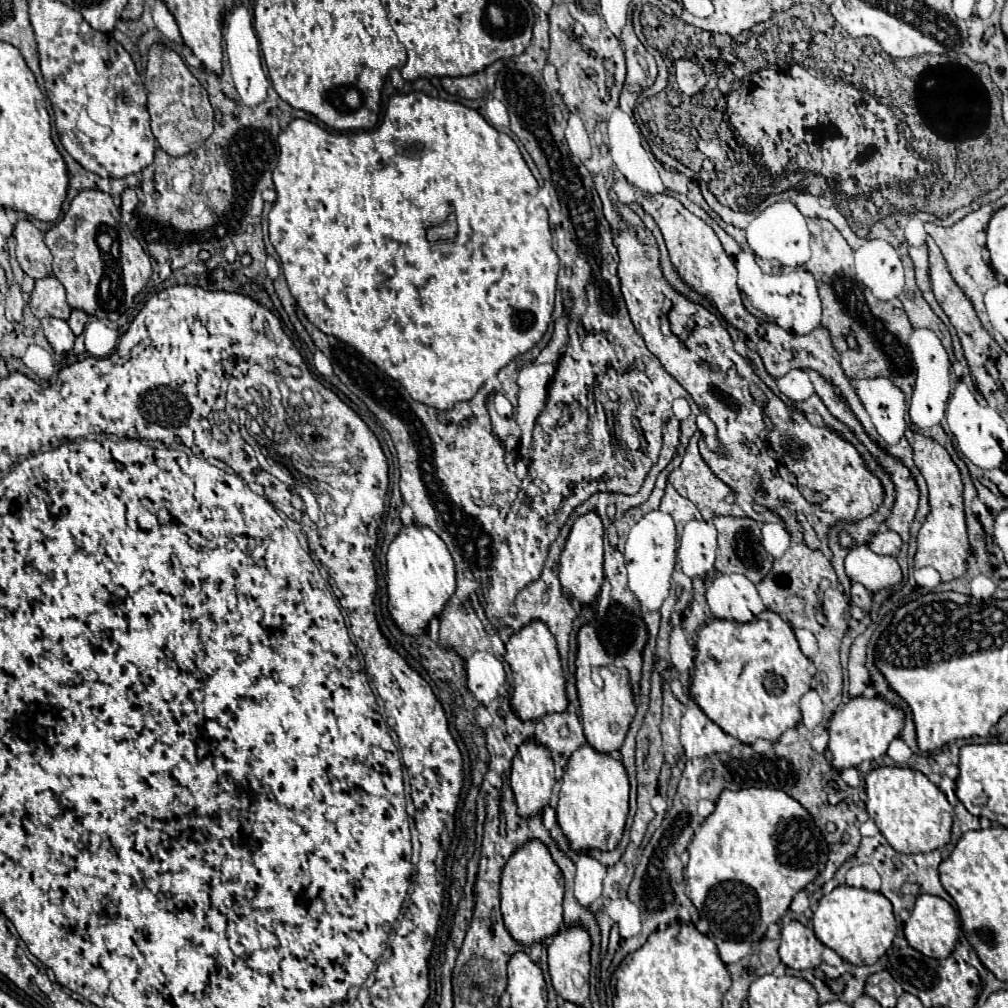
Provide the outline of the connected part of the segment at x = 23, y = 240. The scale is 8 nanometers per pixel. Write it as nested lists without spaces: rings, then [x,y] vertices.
[[[29,219],[17,221],[13,237],[17,241],[17,261],[21,269],[33,279],[51,275],[51,251],[43,241],[43,233]]]

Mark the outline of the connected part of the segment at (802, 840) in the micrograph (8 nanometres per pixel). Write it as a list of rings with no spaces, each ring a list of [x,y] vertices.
[[[725,789],[715,805],[715,811],[703,821],[687,849],[689,863],[685,869],[685,895],[695,903],[701,919],[709,923],[709,933],[713,937],[753,943],[765,935],[771,923],[785,915],[793,897],[813,883],[819,875],[819,863],[821,871],[825,869],[829,845],[809,811],[781,789]]]

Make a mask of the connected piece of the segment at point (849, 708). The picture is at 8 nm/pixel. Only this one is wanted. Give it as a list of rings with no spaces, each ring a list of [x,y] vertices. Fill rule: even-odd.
[[[855,697],[845,703],[841,711],[835,711],[829,723],[829,751],[831,751],[831,765],[837,771],[847,767],[857,767],[863,761],[879,761],[887,753],[889,743],[899,737],[903,731],[903,709],[897,705],[887,703],[881,697]]]

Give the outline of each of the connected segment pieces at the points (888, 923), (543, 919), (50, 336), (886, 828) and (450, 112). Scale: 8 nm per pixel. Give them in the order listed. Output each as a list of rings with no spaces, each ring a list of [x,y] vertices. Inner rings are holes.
[[[839,885],[829,895],[823,895],[811,923],[817,939],[853,965],[877,963],[877,959],[891,947],[897,933],[889,899],[883,893],[871,893],[849,885]]]
[[[539,839],[523,843],[505,863],[501,873],[501,913],[511,937],[523,945],[533,945],[555,935],[563,925],[563,887],[565,879],[553,861],[547,845]]]
[[[45,317],[45,319],[41,319],[41,325],[43,325],[45,337],[51,343],[51,347],[55,349],[55,353],[65,353],[65,351],[73,349],[75,335],[69,329],[67,321],[57,319],[57,317]]]
[[[877,767],[865,777],[867,813],[897,853],[929,853],[951,837],[953,807],[923,773],[909,767]]]
[[[415,91],[393,95],[389,99],[381,127],[371,131],[335,133],[313,121],[295,119],[279,135],[279,163],[273,177],[277,201],[269,213],[269,239],[281,257],[283,275],[295,301],[315,327],[355,347],[389,377],[401,381],[415,401],[435,409],[451,409],[457,401],[469,401],[489,377],[493,377],[519,353],[529,351],[547,331],[553,313],[555,277],[559,269],[559,259],[551,247],[547,209],[543,205],[535,205],[533,201],[537,197],[539,185],[529,171],[517,143],[509,135],[493,129],[475,109],[469,109],[457,101],[433,99]],[[445,213],[455,215],[455,237],[429,241],[425,227],[441,225]]]

